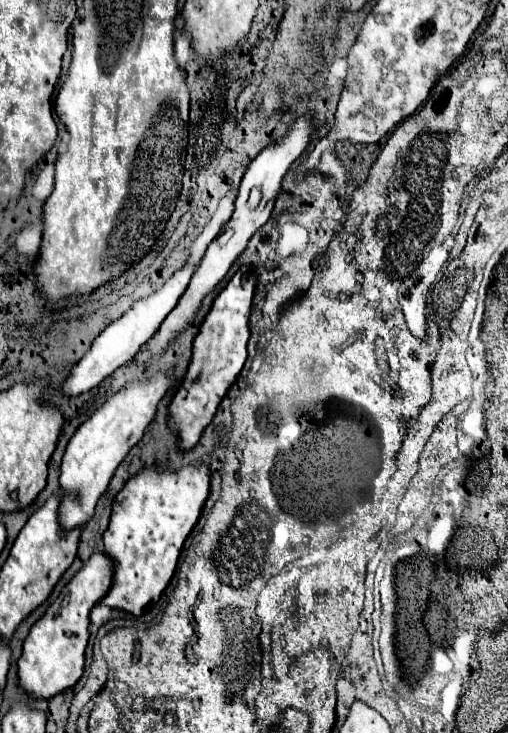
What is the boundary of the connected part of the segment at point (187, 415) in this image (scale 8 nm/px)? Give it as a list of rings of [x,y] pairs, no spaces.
[[[240,265],[236,275],[218,293],[210,313],[200,325],[200,333],[194,339],[194,353],[188,365],[188,373],[170,403],[170,425],[176,427],[182,449],[192,449],[198,443],[204,427],[212,421],[222,397],[244,367],[244,361],[248,357],[246,345],[250,339],[250,311],[256,281],[258,275],[254,273],[254,269],[248,265]]]

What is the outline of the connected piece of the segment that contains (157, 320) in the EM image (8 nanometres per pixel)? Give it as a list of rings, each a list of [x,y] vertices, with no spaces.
[[[240,165],[240,167],[234,171],[232,183],[230,183],[230,191],[220,199],[220,205],[218,205],[216,213],[212,215],[210,223],[204,227],[204,231],[192,241],[192,247],[190,247],[190,255],[188,255],[188,259],[186,259],[186,265],[184,265],[182,269],[178,269],[158,291],[154,291],[152,295],[148,295],[148,297],[144,297],[144,299],[138,299],[120,319],[108,323],[106,329],[94,339],[94,343],[92,343],[92,347],[88,349],[88,353],[78,361],[78,365],[74,365],[74,369],[70,371],[70,377],[68,377],[66,383],[62,385],[62,389],[64,389],[66,395],[76,397],[76,395],[80,395],[80,393],[90,391],[92,387],[96,387],[96,385],[98,385],[104,377],[108,377],[114,369],[118,369],[118,367],[122,367],[124,363],[128,363],[130,359],[134,359],[134,355],[142,349],[142,345],[148,343],[150,337],[160,329],[160,325],[162,325],[162,321],[166,319],[166,315],[176,307],[176,303],[180,301],[182,293],[186,291],[186,287],[188,287],[188,283],[190,283],[190,277],[192,277],[192,273],[196,271],[196,267],[200,265],[200,261],[202,261],[208,245],[212,243],[212,239],[216,239],[216,237],[220,235],[220,229],[230,221],[230,217],[232,217],[232,213],[234,213],[234,199],[236,199],[236,193],[238,193],[238,187],[240,187],[240,181],[242,181],[246,169],[248,169],[248,165]]]

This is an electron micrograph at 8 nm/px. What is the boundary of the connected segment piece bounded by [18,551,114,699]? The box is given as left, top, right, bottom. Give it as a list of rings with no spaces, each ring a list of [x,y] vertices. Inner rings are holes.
[[[96,551],[86,565],[72,577],[62,589],[58,599],[46,609],[46,613],[32,625],[24,651],[18,661],[18,681],[24,691],[34,697],[50,699],[56,693],[72,687],[84,673],[84,651],[88,645],[88,625],[92,607],[108,593],[114,579],[114,561],[104,553]]]

